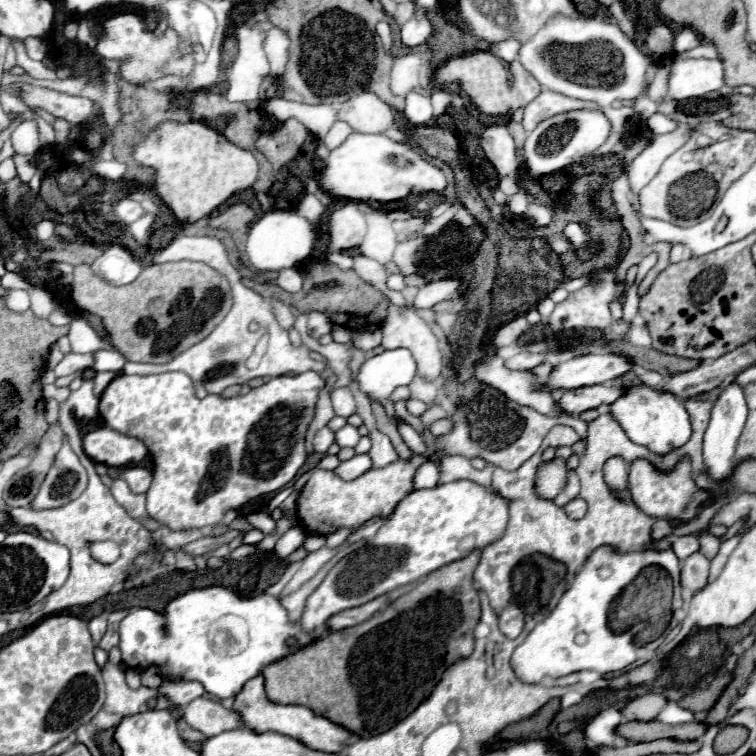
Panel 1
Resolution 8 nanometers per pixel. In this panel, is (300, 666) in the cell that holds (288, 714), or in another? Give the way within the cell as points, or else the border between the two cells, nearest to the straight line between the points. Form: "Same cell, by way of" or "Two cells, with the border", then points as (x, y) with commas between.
Two cells, with the border (262, 675), (265, 690), (270, 701), (282, 705), (306, 706), (316, 715), (326, 717), (332, 723), (347, 729), (352, 737)

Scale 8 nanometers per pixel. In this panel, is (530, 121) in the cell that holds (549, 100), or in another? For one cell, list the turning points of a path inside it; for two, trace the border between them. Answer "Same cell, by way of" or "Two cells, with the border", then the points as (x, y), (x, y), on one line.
Same cell, by way of (538, 109)

